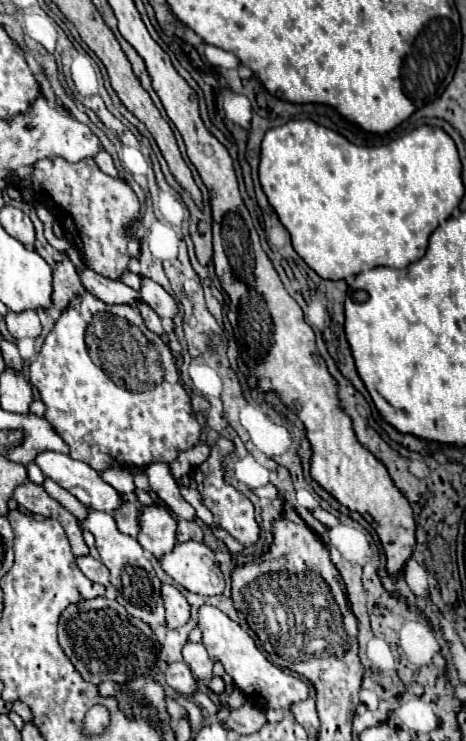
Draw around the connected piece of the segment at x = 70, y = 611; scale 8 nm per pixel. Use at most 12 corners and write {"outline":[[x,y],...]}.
{"outline":[[116,600],[70,604],[58,640],[82,678],[158,672],[144,622]]}

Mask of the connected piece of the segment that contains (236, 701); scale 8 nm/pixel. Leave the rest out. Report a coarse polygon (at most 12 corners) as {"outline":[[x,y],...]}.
{"outline":[[237,687],[230,695],[219,694],[221,702],[238,709],[246,702],[244,694]]}

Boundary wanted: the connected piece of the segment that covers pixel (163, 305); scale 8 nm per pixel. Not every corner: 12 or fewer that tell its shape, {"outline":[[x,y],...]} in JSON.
{"outline":[[142,278],[142,300],[160,316],[178,314],[176,300],[150,278]]}

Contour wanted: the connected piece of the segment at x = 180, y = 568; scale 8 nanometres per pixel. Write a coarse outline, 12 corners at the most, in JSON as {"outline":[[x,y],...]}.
{"outline":[[180,542],[160,558],[180,586],[200,596],[224,592],[214,552]]}

